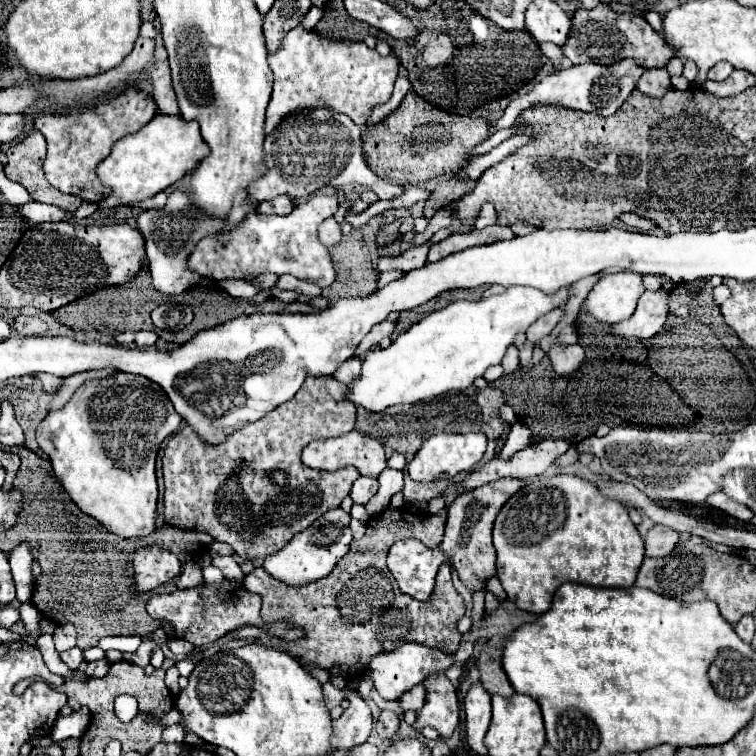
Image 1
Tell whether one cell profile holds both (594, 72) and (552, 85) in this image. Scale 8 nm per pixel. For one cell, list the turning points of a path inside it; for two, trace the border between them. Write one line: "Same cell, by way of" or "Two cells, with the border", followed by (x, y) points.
Same cell, by way of (573, 83)

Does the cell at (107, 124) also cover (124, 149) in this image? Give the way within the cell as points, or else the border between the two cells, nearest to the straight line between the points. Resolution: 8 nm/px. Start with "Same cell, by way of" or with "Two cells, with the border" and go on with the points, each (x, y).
Two cells, with the border (102, 182), (99, 180), (97, 168), (110, 154), (113, 146), (122, 137), (140, 131), (152, 119)

